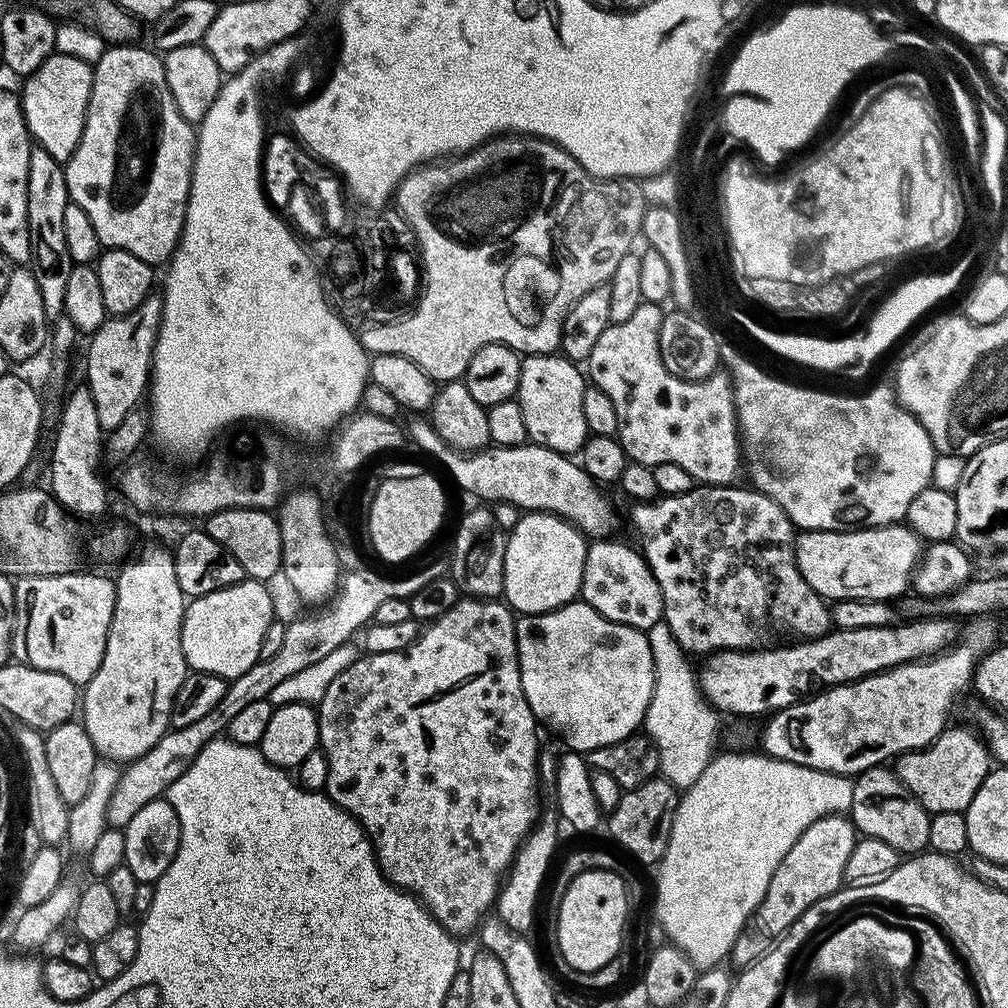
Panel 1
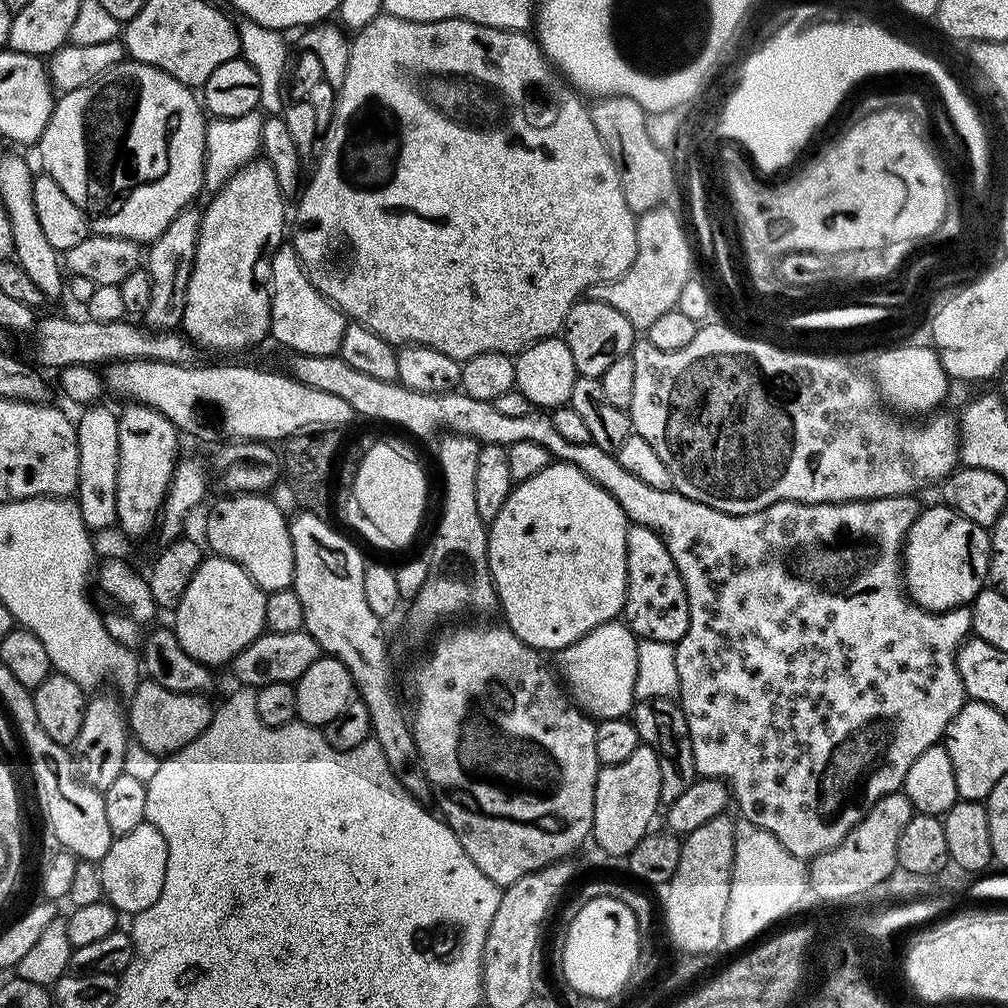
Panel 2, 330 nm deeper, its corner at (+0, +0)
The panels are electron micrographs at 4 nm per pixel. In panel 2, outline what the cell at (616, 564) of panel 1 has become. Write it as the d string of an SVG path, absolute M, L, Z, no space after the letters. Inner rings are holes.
M632 524L626 534L626 558L628 559L628 594L624 598L623 619L640 640L657 640L675 645L688 633L688 594L684 589L684 577L676 568L671 554L666 550L664 540L641 524Z

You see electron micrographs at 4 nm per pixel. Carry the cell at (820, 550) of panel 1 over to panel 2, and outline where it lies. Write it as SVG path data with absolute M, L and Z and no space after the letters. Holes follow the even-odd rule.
M948 506L928 508L908 525L902 545L902 580L906 592L921 608L929 612L946 612L971 605L981 588L985 587L992 566L992 538L989 529L976 525L970 518L960 515Z

